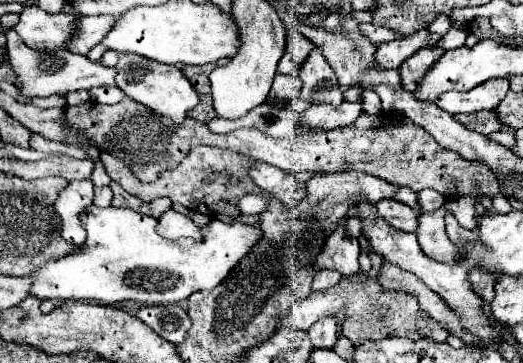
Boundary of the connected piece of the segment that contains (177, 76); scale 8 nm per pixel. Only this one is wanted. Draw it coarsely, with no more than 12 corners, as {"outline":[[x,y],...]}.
{"outline":[[120,54],[120,90],[180,126],[200,102],[176,66]]}

